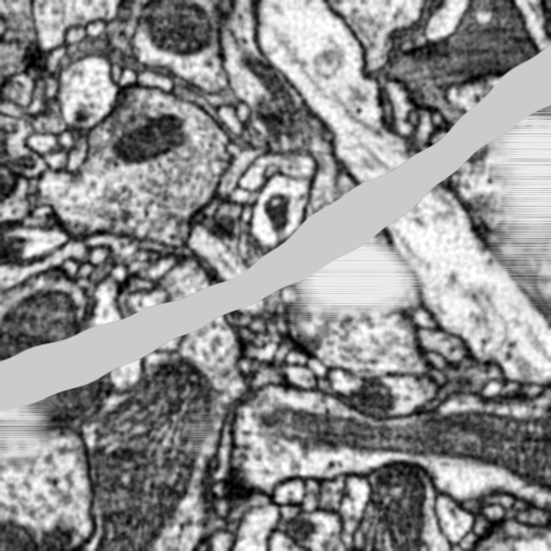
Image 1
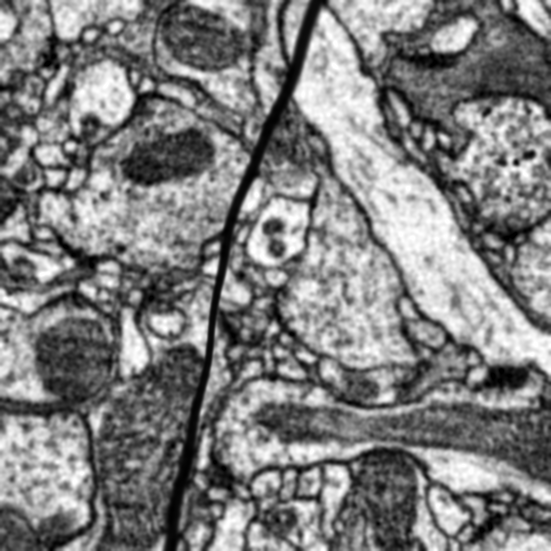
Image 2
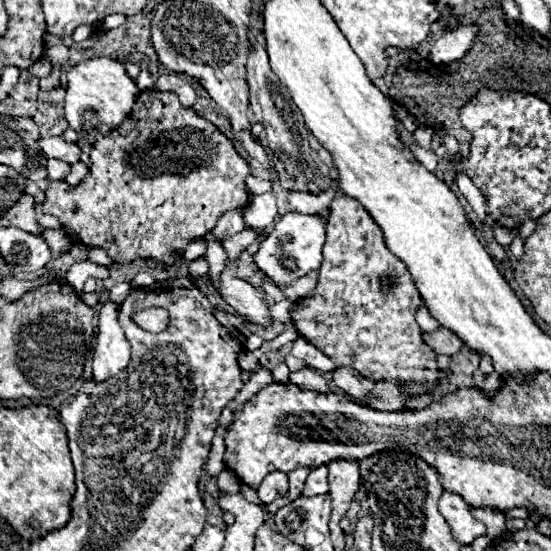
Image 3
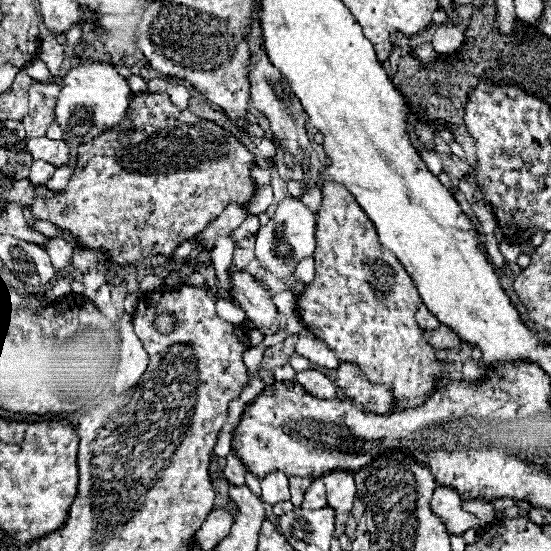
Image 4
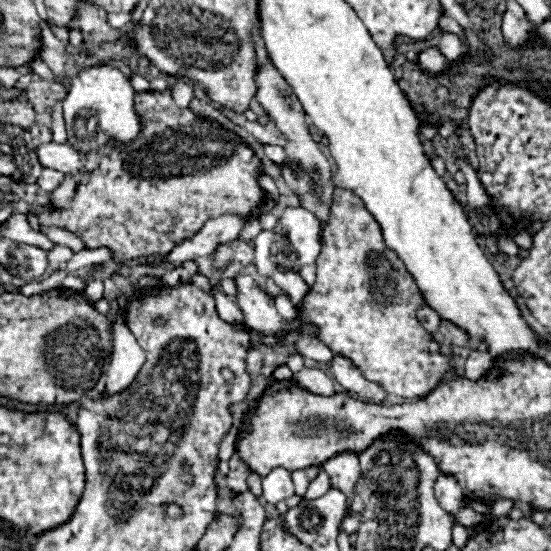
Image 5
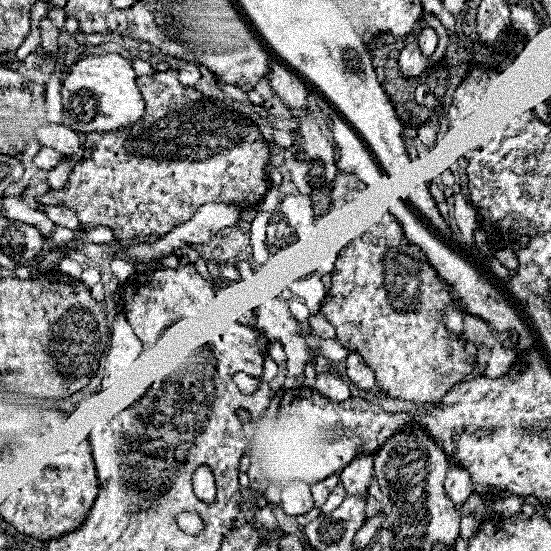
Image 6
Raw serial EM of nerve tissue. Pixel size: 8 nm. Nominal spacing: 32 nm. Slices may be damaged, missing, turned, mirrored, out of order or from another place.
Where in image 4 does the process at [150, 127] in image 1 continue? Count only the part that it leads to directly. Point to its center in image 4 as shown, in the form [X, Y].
[140, 192]

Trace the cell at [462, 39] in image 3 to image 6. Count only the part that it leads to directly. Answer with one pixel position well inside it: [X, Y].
[427, 39]

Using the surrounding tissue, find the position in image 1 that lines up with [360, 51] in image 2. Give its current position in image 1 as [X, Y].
[367, 53]

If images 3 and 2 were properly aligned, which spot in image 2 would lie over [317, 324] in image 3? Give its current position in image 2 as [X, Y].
[302, 314]

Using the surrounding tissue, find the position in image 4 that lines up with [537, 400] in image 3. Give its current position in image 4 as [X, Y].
[525, 392]

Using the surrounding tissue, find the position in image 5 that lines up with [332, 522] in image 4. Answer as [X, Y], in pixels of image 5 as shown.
[338, 507]

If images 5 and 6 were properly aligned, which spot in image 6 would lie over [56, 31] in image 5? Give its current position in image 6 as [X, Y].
[53, 15]

